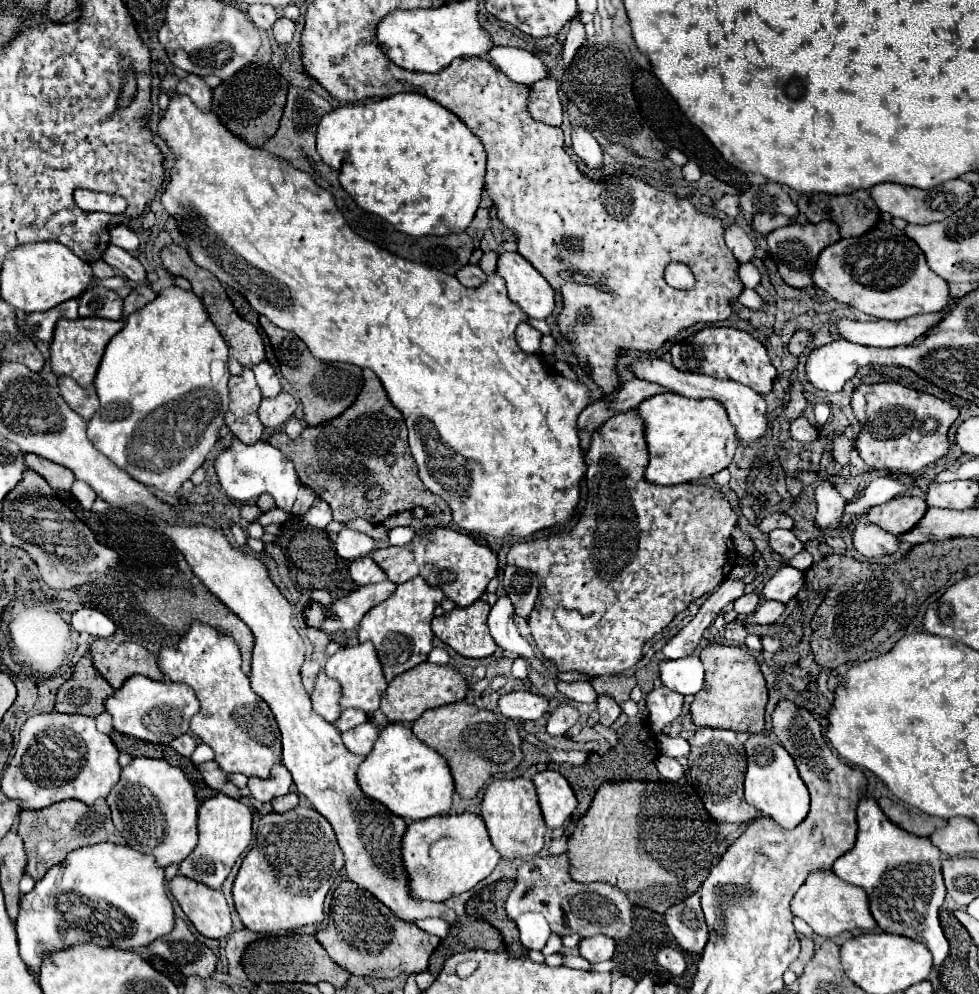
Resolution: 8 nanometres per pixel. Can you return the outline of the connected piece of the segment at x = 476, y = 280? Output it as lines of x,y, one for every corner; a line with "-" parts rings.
466,264
464,268
460,268
460,270
456,272
456,278
460,280
460,284
464,284
464,286
468,286
468,288
474,288
474,286
480,286
480,284
486,280
486,274
484,274
478,266

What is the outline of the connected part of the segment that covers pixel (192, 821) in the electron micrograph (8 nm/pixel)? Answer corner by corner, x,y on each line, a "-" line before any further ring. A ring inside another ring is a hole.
134,758
122,768
120,782
110,790
106,802
112,810
112,822
126,844
138,852
152,854
162,868
180,864
198,844
194,786
180,768
170,766
166,760

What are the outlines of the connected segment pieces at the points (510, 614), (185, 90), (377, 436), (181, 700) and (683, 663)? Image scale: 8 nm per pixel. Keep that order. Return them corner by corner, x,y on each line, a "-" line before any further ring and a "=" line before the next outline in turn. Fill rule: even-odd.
500,596
496,600
496,604
490,610
488,616
488,626
490,626
490,634
496,640
496,644
506,650
506,652
514,652
522,658
530,658
534,656
532,646
528,644
526,638
520,636
520,632
516,630
514,624
514,606
508,600
508,596
=
188,74
180,84
176,86
178,94
188,96
202,112
210,112
210,102
212,102
212,90
204,84
204,80
196,74
=
368,368
364,370
364,388
360,396
346,412
324,424
304,428
296,440
290,440
284,432
274,432
268,442
294,462
300,482
314,488
314,492
328,502
338,522
364,518
372,524
382,524
388,516
416,506
424,506
430,516
438,516
442,526
448,526
452,520
448,504
424,488
416,462
410,456
404,418
390,404
380,380
-
372,484
386,486
386,494
376,502
364,500
364,492
=
130,676
120,690
116,690
106,700
106,712
112,716
112,726
128,736
134,736
138,740
146,740
152,744
168,744
176,736
192,734
190,720
196,716
198,700
194,696
194,690
188,688
188,684
174,684
170,680
154,682
146,676
=
698,656
660,662
660,680
666,688
688,696
700,692
704,686
704,668

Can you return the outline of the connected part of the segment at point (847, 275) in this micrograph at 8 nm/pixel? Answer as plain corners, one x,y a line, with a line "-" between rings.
872,228
864,232
862,236
848,238
848,240
838,240
836,244
824,248
824,252
816,260
816,268
812,272
812,282
828,292
834,300
848,304
852,308
862,310
868,316
882,318
882,320
904,320
914,314
930,314
930,312
940,312
944,306
950,302
948,296
948,284
936,276
922,254
922,250
910,240
902,230
890,228

